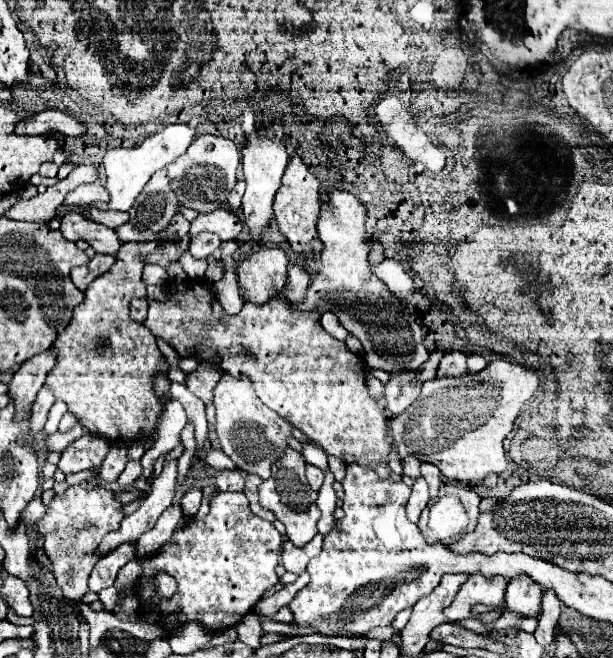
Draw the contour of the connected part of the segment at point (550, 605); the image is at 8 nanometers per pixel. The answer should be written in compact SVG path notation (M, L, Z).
M546 590L542 594L542 616L540 616L540 630L534 634L538 638L552 638L552 628L560 618L560 600L554 592Z

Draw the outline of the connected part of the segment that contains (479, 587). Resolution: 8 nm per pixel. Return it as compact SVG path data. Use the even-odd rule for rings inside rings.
M472 574L468 578L468 582L464 582L464 586L460 588L452 606L444 608L444 616L450 622L456 622L460 618L478 618L482 624L496 622L502 614L502 598L504 598L504 592L506 592L506 584L508 584L508 580L504 576L486 578L482 574ZM478 602L494 606L496 610L482 614L482 616L476 616L476 614L472 614L470 608Z

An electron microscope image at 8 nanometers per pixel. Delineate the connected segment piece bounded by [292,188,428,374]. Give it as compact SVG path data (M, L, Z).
M334 188L322 200L322 210L318 214L318 238L322 240L322 266L314 274L310 286L306 288L306 298L302 302L292 302L300 310L318 310L324 314L332 310L338 316L340 326L354 334L364 346L364 360L370 368L380 368L386 372L416 370L428 360L428 350L422 344L422 328L408 308L392 296L382 280L370 272L370 234L366 232L366 206L354 194Z

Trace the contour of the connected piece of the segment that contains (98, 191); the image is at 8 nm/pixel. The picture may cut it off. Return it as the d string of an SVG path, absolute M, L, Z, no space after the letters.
M94 182L94 184L84 184L84 186L78 186L76 190L72 190L66 196L64 204L68 204L68 206L74 206L74 204L82 206L82 204L92 204L92 202L108 202L108 200L110 200L108 190L102 184Z

